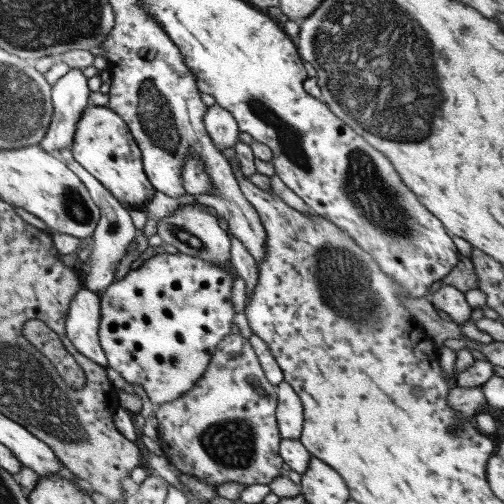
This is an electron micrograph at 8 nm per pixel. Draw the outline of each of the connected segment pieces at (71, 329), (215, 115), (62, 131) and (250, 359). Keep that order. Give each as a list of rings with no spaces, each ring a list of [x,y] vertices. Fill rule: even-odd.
[[[81,286],[65,313],[64,329],[79,354],[105,368],[108,362],[97,338],[100,317],[100,298]]]
[[[218,104],[207,107],[202,116],[203,126],[218,150],[233,148],[238,140],[238,126],[235,119]]]
[[[69,69],[55,84],[50,85],[50,101],[53,112],[50,123],[38,145],[48,153],[55,154],[58,150],[69,149],[75,130],[75,123],[81,114],[82,108],[87,106],[89,89],[87,86],[88,72],[83,69]]]
[[[228,334],[217,343],[198,381],[175,400],[154,409],[163,456],[173,462],[179,472],[203,480],[212,487],[229,481],[246,486],[269,484],[285,470],[278,453],[280,435],[274,415],[275,407],[275,386],[265,378],[250,342],[241,335]]]

